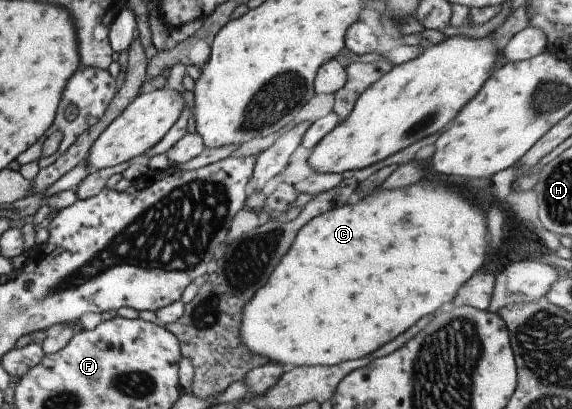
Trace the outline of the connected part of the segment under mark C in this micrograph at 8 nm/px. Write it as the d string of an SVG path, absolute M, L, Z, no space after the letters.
M416 182L410 188L404 190L388 190L388 188L379 188L373 193L360 199L353 199L351 202L342 206L333 208L311 218L298 232L286 251L286 254L280 258L276 268L268 277L268 282L256 290L256 294L248 300L248 304L242 308L242 320L238 328L238 338L250 350L252 354L264 356L268 361L274 364L280 364L283 370L296 366L332 366L342 360L351 361L368 356L374 352L378 346L390 342L396 338L400 332L410 328L418 318L426 314L434 314L442 309L445 303L451 303L458 288L468 280L474 273L479 270L486 256L487 240L484 242L484 214L470 202L470 195L466 198L467 191L463 188L454 190L444 184L436 182Z

